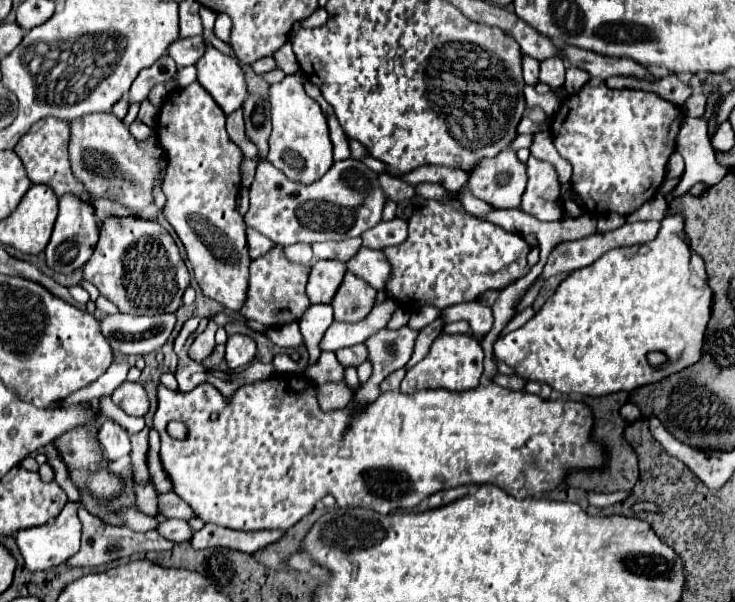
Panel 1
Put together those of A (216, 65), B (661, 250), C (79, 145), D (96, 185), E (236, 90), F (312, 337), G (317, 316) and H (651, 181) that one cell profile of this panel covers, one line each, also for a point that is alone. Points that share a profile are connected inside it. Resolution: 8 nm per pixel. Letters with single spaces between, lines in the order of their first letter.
A E
B
C D
F G
H

